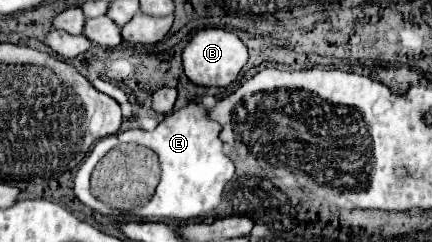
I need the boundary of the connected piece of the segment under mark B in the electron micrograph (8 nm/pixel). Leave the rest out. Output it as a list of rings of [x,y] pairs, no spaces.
[[[223,28],[199,30],[183,50],[185,76],[199,86],[229,86],[237,80],[241,68],[247,64],[247,46],[235,32]]]

